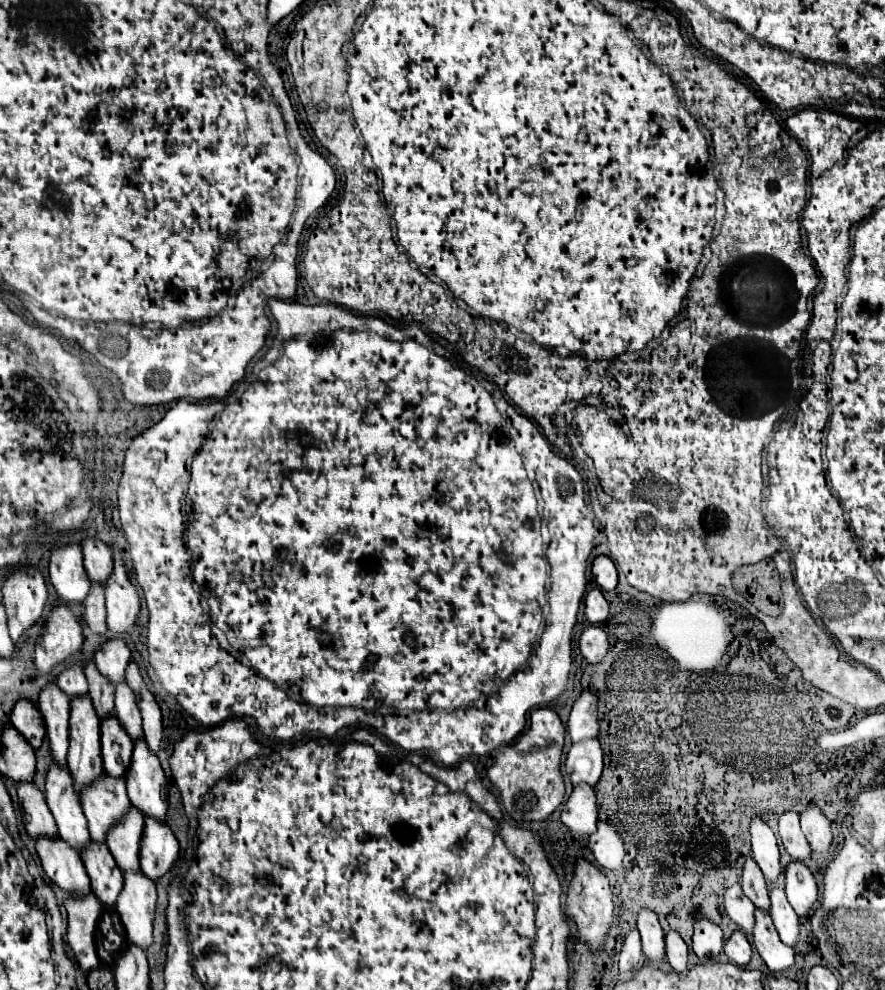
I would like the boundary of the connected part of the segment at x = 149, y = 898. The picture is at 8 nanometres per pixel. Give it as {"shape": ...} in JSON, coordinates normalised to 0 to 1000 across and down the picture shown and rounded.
{"shape":[[[160,880],[140,882],[140,896],[131,910],[131,920],[142,936],[142,944],[163,961],[172,955],[172,932],[176,916],[176,896]]]}

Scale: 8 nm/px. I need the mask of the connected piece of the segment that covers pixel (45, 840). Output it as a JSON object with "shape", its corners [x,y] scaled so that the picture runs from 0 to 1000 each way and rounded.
{"shape":[[[43,845],[41,860],[59,892],[81,904],[102,900],[102,886],[95,878],[90,862],[81,858],[70,845]]]}

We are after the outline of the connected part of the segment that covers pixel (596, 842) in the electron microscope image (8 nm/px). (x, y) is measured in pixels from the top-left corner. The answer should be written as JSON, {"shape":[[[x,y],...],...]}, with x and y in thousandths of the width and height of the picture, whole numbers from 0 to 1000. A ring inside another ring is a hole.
{"shape":[[[685,829],[673,831],[673,839],[667,843],[664,856],[669,858],[678,876],[682,878],[698,878],[698,872],[703,872],[705,866],[703,845]]]}

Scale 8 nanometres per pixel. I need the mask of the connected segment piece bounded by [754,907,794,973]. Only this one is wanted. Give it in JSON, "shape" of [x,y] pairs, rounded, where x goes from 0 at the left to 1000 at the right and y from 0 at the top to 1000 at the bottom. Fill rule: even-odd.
{"shape":[[[854,916],[852,926],[854,926],[852,955],[859,963],[859,967],[866,971],[868,979],[872,983],[881,983],[881,981],[893,979],[895,973],[897,973],[897,961],[881,951],[870,924],[863,918]]]}

